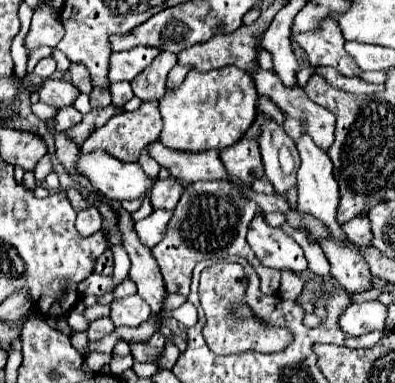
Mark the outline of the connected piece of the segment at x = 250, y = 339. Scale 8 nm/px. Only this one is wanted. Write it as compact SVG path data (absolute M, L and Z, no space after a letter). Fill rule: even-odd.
M218 262L202 270L200 302L206 312L204 338L208 340L210 350L218 355L232 355L247 350L274 352L274 350L280 350L282 346L286 348L288 342L292 342L292 332L288 332L286 328L264 328L264 324L260 324L260 319L245 306L246 304L240 302L240 296L244 290L246 290L244 270L236 262ZM230 308L235 311L230 312ZM235 318L245 318L245 321L237 322Z

